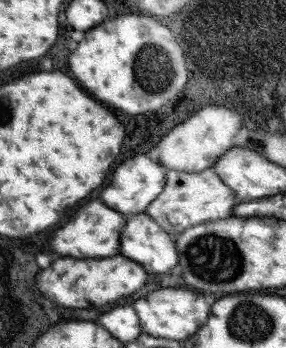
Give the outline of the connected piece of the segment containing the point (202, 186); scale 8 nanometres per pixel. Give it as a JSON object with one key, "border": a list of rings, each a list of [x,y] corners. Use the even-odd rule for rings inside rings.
{"border":[[[212,167],[192,173],[165,169],[164,180],[165,185],[163,186],[162,192],[160,192],[160,194],[144,209],[144,213],[146,213],[164,232],[176,236],[185,228],[216,220],[216,218],[228,218],[231,216],[232,207],[236,204],[234,195],[214,174]]]}

